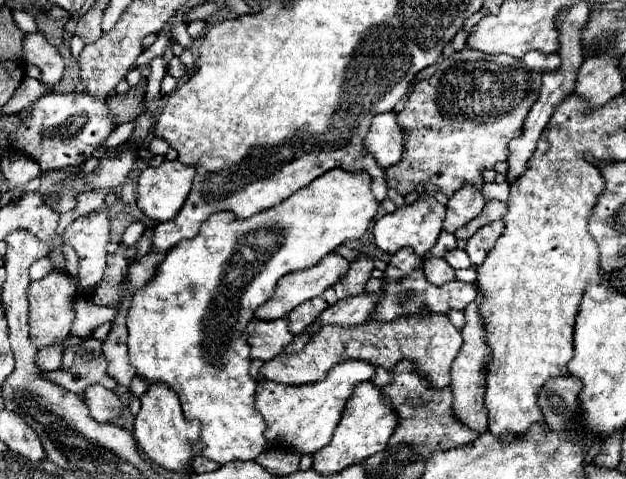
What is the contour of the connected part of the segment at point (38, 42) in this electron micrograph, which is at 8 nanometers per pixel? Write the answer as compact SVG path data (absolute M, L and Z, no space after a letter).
M35 31L27 33L23 39L23 59L41 69L41 83L55 85L63 75L63 59L55 47L47 43L47 39Z

